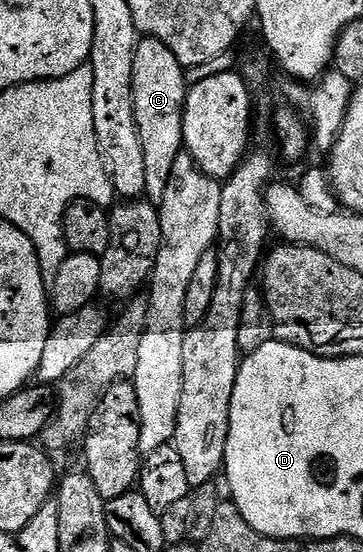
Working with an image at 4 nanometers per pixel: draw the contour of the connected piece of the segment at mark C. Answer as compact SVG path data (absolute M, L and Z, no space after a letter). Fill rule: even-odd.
M141 36L134 51L134 119L138 135L142 139L142 156L146 166L147 200L158 203L166 195L166 183L170 171L174 171L174 159L184 149L182 119L184 118L184 100L188 97L190 85L186 80L184 66L174 59L174 51L153 37Z

